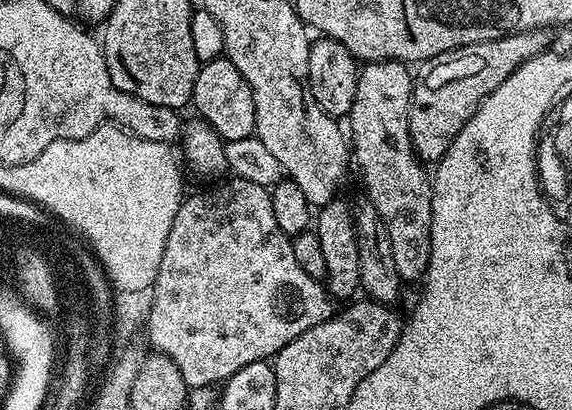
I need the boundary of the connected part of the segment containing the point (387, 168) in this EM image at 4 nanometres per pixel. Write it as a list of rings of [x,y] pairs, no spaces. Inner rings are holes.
[[[376,61],[361,66],[356,95],[348,114],[352,161],[362,172],[369,204],[379,213],[392,239],[392,256],[403,282],[421,282],[432,255],[432,195],[427,166],[416,155],[410,134],[411,70],[400,61]]]

